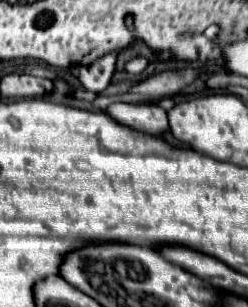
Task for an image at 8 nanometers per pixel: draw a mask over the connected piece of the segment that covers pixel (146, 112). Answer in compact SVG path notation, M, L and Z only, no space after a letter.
M113 103L105 111L113 121L141 131L145 135L163 137L169 131L167 113L159 105L131 105L131 103Z

